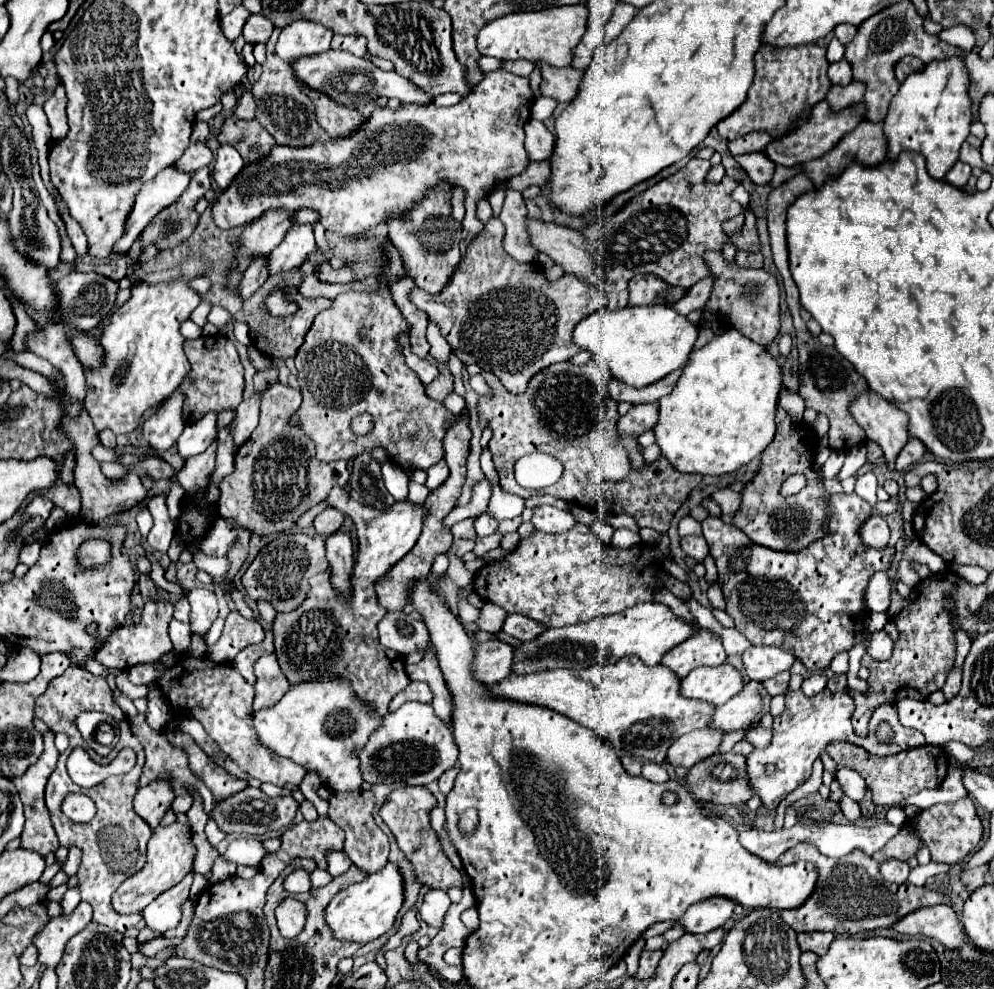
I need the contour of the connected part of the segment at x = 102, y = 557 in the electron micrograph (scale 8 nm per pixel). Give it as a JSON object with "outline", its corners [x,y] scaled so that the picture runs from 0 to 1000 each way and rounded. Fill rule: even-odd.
{"outline":[[[87,546],[80,552],[78,566],[82,574],[91,574],[95,570],[105,570],[111,566],[111,550],[105,546]]]}

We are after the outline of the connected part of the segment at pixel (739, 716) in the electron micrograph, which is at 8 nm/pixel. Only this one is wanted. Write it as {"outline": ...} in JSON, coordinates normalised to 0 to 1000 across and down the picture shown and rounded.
{"outline":[[[755,688],[744,702],[734,706],[734,710],[720,714],[720,722],[716,726],[716,734],[724,734],[730,738],[755,736],[765,732],[767,716],[769,716],[771,696],[767,690]]]}

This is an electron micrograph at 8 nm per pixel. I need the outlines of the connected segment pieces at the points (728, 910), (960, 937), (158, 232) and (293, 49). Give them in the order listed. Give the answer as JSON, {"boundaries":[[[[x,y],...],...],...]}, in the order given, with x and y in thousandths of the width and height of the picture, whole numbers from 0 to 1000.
{"boundaries":[[[[716,906],[716,908],[696,914],[690,920],[690,924],[684,928],[684,932],[688,934],[690,942],[708,944],[712,940],[728,936],[736,928],[738,916],[740,916],[740,912],[730,906],[724,906],[724,908]]],[[[934,916],[920,920],[915,926],[901,932],[899,940],[905,944],[940,948],[952,959],[968,959],[976,950],[964,932],[966,930],[958,916]]],[[[209,170],[197,172],[191,190],[173,208],[161,212],[143,233],[141,237],[143,251],[155,247],[159,253],[167,253],[187,245],[195,237],[201,222],[201,216],[197,214],[195,208],[209,192],[211,192],[211,172]]],[[[298,20],[284,28],[278,53],[282,59],[288,59],[288,63],[296,63],[302,57],[328,53],[332,49],[332,40],[334,32],[328,26],[312,20]]]]}

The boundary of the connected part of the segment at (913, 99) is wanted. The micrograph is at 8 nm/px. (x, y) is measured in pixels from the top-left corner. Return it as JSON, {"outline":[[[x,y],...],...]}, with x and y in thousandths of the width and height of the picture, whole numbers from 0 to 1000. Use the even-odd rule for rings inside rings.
{"outline":[[[956,57],[950,61],[938,61],[936,65],[930,65],[928,71],[915,75],[895,103],[895,115],[889,121],[893,162],[899,162],[907,152],[926,154],[932,160],[936,178],[948,182],[964,162],[966,148],[976,135],[978,121],[976,75],[970,59]]]}

